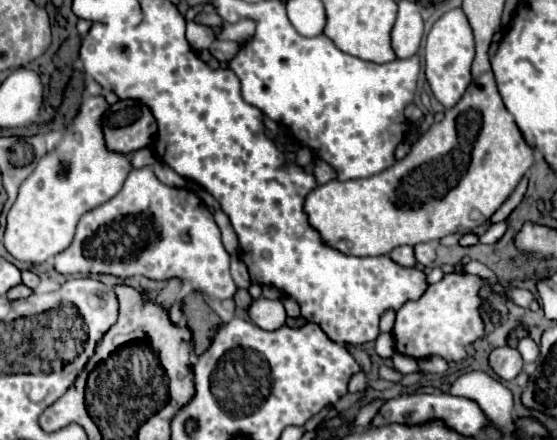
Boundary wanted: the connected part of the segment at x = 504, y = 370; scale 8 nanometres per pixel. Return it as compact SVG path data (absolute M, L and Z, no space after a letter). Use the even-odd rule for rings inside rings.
M500 346L500 348L494 348L490 352L490 358L488 358L492 370L502 378L502 380L514 380L524 362L522 362L522 356L516 348L510 348L510 346Z

